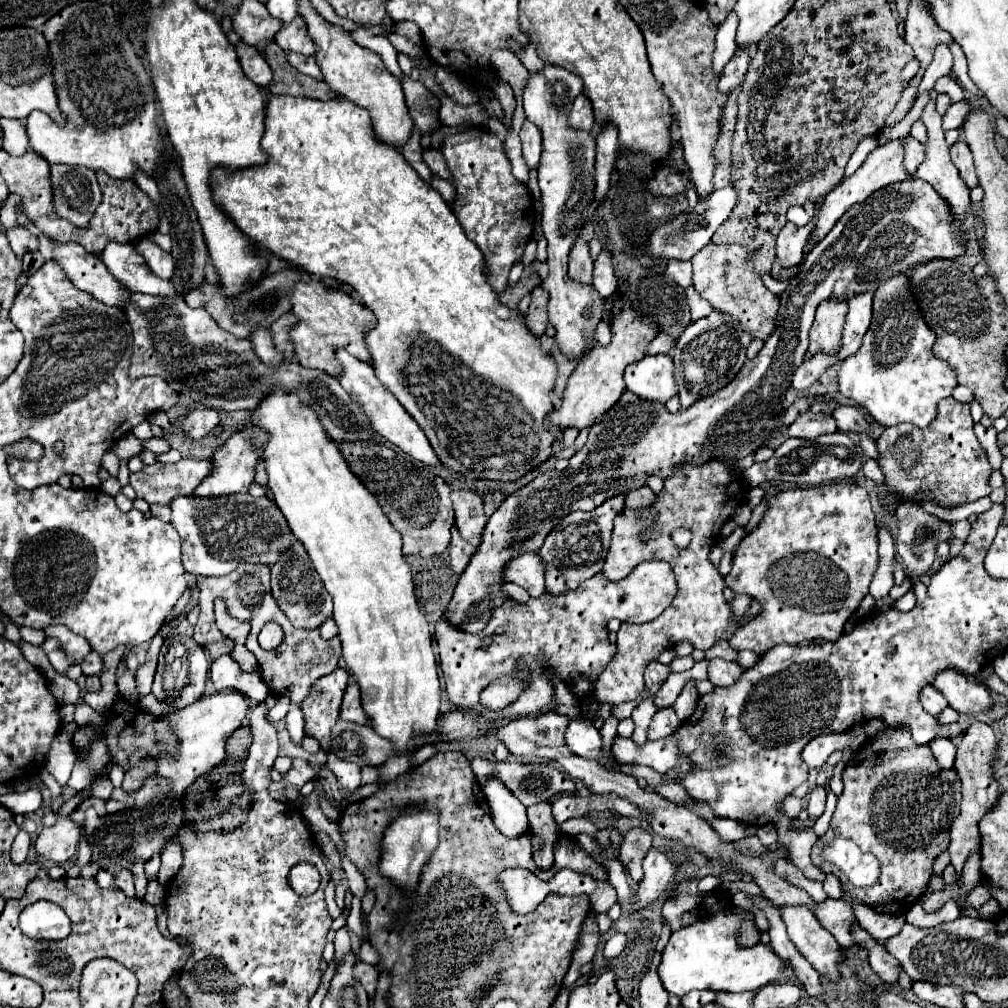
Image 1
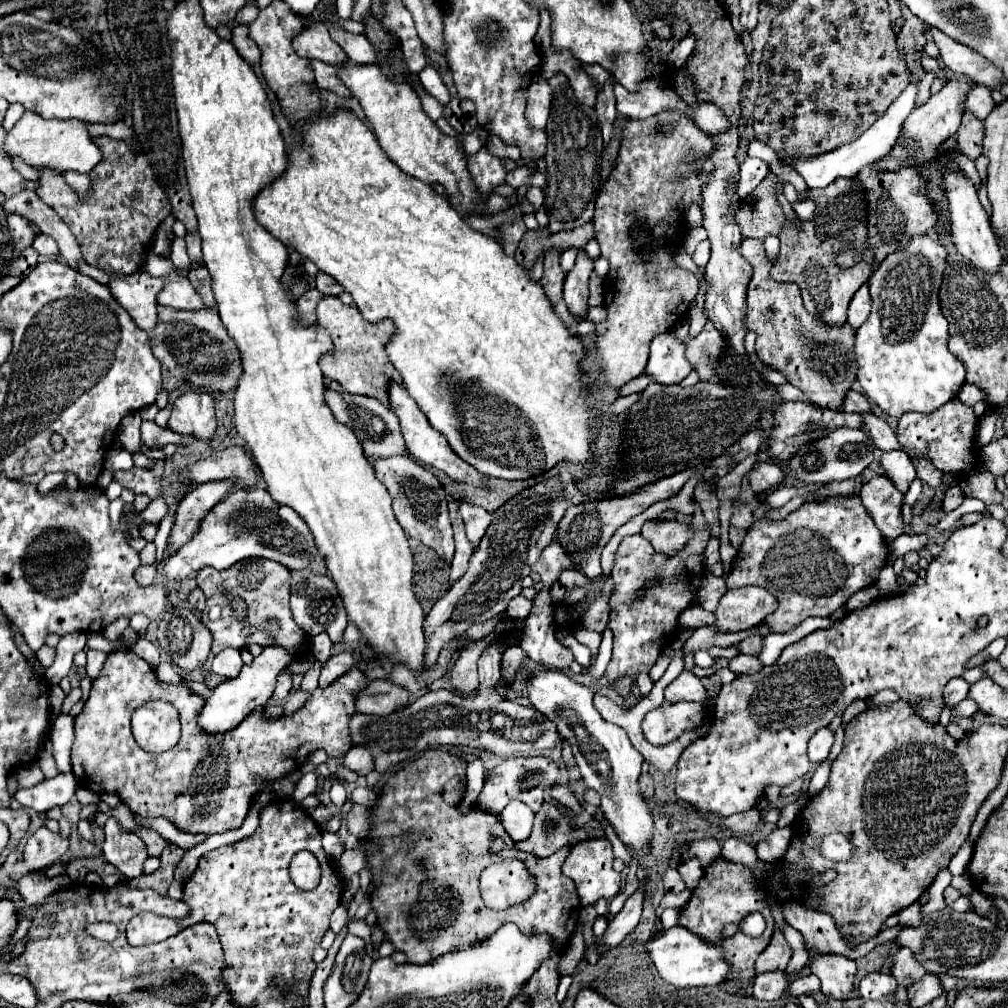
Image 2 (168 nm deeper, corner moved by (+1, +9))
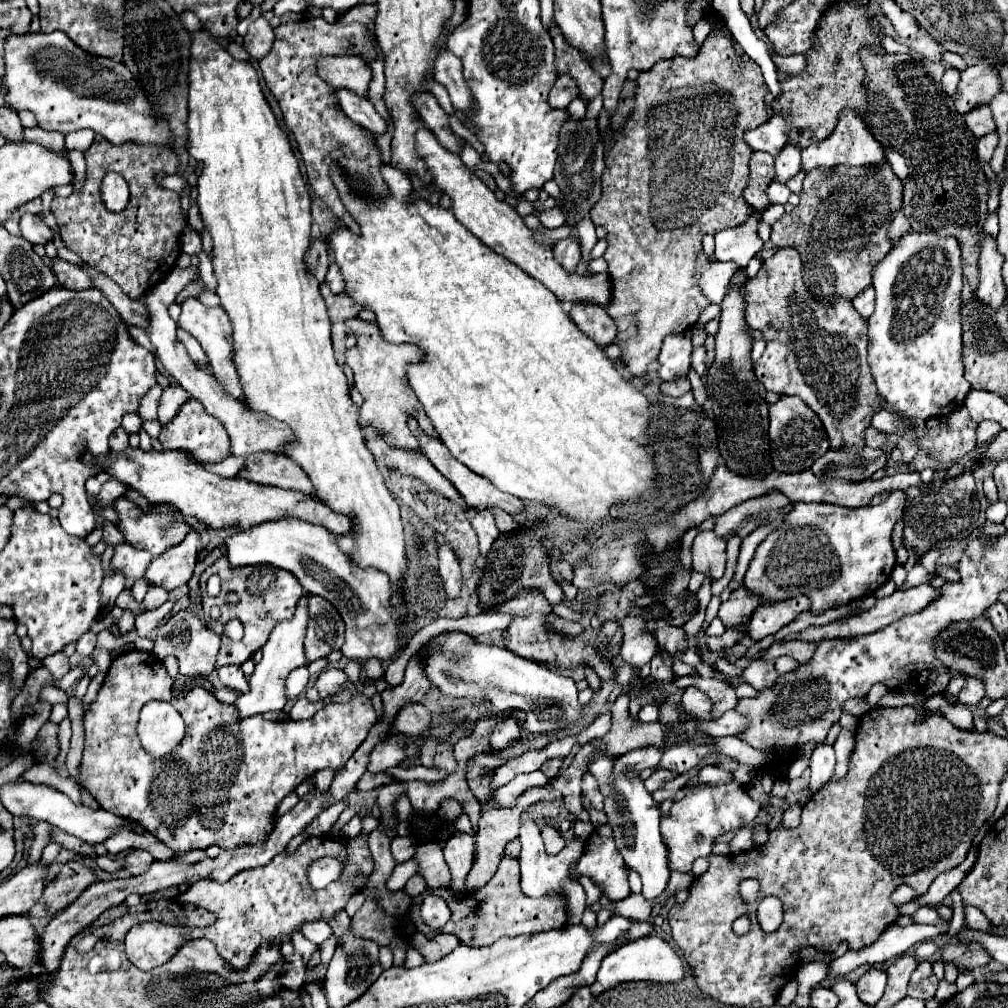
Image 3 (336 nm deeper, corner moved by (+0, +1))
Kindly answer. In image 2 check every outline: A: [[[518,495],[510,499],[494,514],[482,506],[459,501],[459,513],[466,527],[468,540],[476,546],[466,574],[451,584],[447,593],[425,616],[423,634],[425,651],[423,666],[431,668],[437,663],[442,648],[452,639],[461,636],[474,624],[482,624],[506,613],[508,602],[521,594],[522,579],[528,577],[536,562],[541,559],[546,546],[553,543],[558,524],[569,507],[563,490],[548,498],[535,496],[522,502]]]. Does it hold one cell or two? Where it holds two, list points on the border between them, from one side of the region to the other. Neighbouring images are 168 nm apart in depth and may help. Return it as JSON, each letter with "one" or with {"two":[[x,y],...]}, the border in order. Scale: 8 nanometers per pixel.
{"A":{"two":[[492,514],[491,521],[476,547]]}}

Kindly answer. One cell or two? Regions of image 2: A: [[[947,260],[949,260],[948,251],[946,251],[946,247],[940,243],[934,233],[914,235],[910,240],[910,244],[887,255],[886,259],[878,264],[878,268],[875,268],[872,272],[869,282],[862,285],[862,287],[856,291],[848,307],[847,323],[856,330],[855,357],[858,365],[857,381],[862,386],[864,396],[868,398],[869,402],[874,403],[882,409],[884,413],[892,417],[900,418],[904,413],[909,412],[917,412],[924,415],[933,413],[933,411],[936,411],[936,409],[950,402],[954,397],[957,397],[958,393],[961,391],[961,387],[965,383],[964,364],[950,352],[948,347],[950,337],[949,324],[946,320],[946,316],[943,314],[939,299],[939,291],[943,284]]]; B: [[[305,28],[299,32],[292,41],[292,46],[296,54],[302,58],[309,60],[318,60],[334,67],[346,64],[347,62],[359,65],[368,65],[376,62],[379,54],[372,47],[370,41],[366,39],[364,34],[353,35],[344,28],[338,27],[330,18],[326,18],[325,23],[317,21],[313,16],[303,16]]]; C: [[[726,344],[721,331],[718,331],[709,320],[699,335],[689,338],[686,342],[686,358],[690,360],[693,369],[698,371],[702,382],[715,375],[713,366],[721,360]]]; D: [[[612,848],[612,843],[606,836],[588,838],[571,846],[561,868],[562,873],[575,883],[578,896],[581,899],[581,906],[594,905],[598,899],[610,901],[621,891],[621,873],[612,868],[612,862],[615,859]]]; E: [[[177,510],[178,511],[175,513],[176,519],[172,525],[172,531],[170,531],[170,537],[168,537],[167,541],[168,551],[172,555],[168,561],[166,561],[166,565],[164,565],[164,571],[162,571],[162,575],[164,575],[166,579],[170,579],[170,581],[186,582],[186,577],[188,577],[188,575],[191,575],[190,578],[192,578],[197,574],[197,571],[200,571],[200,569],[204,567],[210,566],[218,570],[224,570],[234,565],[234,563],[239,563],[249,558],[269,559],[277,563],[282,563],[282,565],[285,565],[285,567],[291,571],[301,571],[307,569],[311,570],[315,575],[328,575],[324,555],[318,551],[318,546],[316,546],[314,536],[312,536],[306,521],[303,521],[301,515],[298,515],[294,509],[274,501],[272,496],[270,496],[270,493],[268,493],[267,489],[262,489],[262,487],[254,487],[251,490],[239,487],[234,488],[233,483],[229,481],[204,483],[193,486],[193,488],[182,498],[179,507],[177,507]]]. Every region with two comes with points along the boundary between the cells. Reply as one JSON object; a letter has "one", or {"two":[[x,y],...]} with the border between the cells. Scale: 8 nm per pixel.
{"A":{"two":[[868,283],[870,312],[857,330]]},"B":{"two":[[324,24],[327,26],[329,35],[339,45],[349,61]]},"C":"one","D":"one","E":{"two":[[234,489],[205,515],[193,536],[172,554]]}}

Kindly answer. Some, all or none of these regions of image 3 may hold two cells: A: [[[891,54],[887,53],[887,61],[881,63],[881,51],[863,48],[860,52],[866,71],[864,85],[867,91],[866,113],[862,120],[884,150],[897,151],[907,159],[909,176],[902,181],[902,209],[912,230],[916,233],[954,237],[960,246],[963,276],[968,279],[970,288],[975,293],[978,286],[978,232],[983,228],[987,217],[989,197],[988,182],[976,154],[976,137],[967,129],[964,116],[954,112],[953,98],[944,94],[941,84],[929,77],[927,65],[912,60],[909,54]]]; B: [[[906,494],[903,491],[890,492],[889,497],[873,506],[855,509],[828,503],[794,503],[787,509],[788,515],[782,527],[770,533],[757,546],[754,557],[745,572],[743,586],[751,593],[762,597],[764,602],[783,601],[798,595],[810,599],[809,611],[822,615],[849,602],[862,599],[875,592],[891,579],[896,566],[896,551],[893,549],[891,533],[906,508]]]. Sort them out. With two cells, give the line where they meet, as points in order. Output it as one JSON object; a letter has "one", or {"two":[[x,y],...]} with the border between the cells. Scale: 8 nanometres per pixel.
{"A":"one","B":"one"}

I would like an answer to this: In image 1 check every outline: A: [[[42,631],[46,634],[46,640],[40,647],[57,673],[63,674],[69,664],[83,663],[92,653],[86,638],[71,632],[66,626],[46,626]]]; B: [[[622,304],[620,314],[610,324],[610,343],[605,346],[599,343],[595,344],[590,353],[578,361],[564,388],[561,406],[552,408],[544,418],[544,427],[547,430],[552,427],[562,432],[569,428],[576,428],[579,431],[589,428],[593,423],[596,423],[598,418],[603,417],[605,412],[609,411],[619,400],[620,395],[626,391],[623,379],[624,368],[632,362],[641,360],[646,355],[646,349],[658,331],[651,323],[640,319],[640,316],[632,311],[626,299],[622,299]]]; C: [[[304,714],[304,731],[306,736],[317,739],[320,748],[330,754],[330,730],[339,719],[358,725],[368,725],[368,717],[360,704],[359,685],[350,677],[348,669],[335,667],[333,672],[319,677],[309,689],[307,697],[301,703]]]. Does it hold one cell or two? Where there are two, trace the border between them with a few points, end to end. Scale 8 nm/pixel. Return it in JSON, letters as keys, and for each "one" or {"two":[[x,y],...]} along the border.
{"A":{"two":[[46,638],[53,638],[57,642],[69,663]]},"B":"one","C":{"two":[[350,677],[347,680],[341,698],[339,718]]}}

